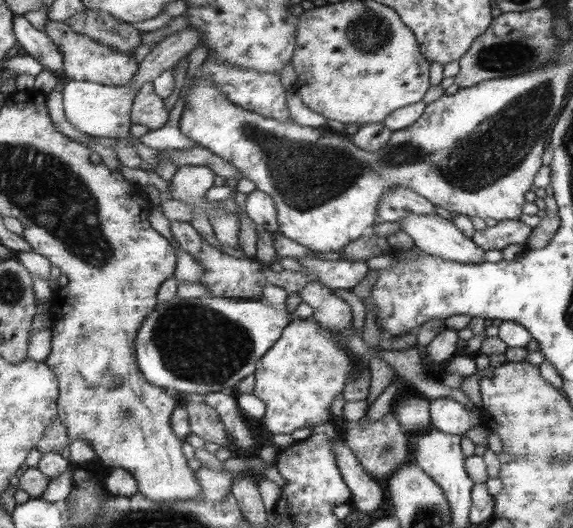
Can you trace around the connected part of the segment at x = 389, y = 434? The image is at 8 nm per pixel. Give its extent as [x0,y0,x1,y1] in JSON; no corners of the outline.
[344,412,408,479]

